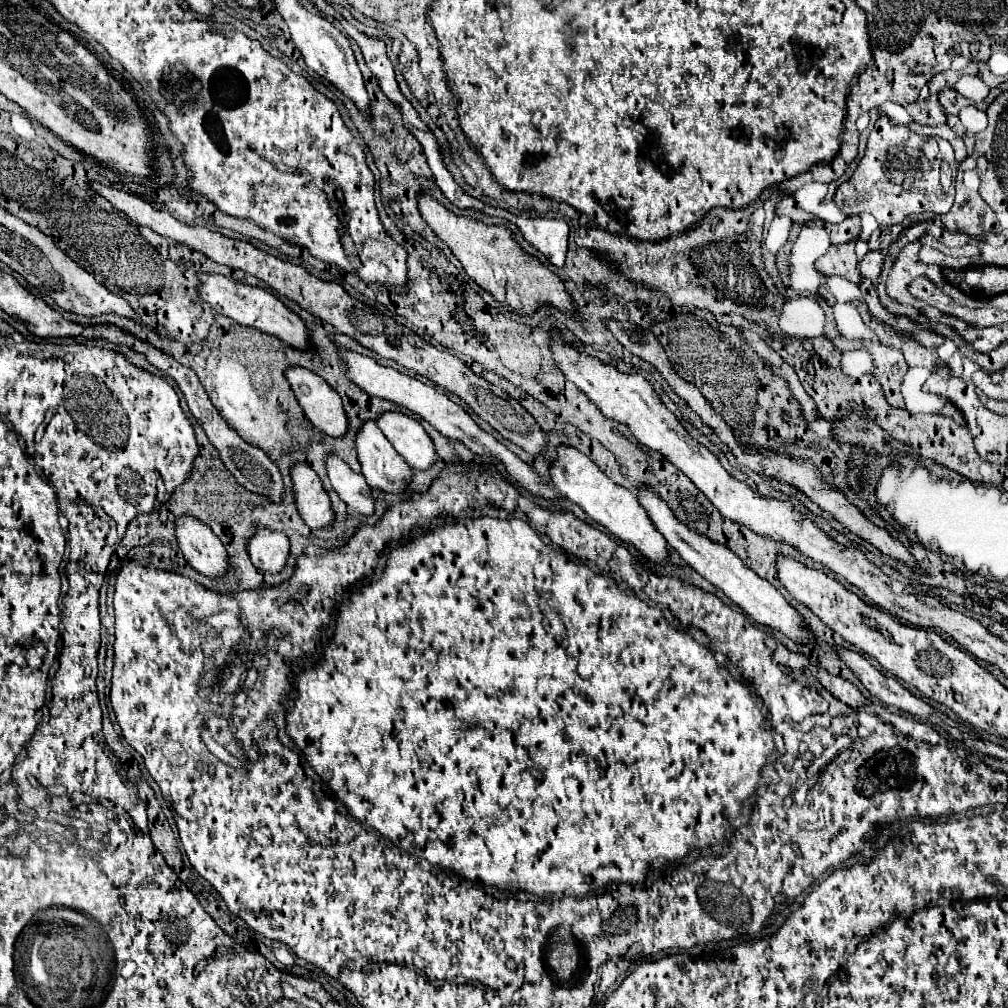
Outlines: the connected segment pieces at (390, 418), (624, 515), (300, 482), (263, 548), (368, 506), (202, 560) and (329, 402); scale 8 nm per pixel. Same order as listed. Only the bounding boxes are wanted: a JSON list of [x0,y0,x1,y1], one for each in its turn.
[[377,412,437,470],[551,446,671,564],[291,464,335,528],[249,528,291,572],[327,454,375,516],[175,516,229,578],[285,366,349,438]]

